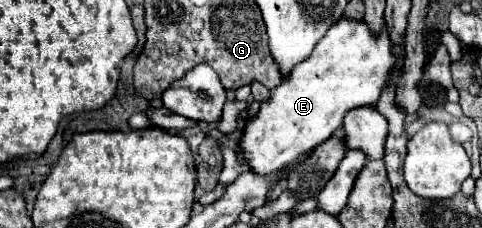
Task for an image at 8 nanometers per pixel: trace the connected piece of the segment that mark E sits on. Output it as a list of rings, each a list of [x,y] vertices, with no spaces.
[[[336,22],[314,52],[298,62],[278,88],[270,90],[270,98],[260,104],[256,116],[242,128],[238,148],[244,162],[256,174],[270,174],[326,142],[342,126],[348,110],[376,106],[394,62],[386,30],[374,38],[364,22]]]

